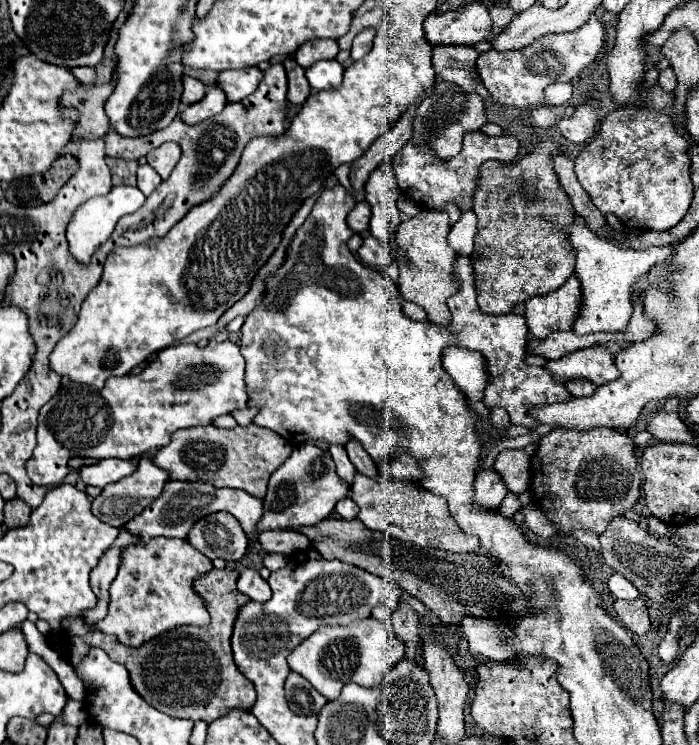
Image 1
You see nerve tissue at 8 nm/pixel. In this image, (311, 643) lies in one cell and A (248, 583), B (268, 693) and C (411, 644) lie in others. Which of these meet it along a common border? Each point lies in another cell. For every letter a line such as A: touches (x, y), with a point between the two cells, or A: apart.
A: apart
B: touches (315, 631)
C: touches (398, 638)

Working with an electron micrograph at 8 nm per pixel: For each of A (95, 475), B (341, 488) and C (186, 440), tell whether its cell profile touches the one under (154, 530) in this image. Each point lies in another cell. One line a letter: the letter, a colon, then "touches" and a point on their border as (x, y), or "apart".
A: apart
B: touches (261, 517)
C: touches (219, 487)

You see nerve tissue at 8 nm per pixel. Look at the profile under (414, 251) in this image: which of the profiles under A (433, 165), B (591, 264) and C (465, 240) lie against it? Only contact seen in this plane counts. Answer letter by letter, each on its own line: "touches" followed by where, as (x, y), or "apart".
A: touches (432, 208)
B: apart
C: touches (449, 243)

